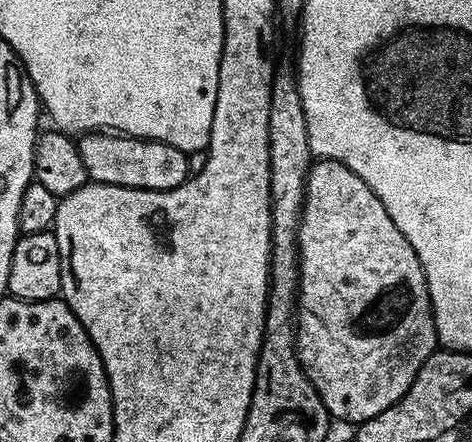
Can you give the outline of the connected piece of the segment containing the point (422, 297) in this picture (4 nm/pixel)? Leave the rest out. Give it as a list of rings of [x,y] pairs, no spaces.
[[[319,159],[312,162],[311,171],[307,174],[307,200],[303,206],[303,216],[301,217],[301,225],[299,226],[299,297],[297,300],[297,338],[299,340],[299,360],[303,363],[303,370],[307,372],[307,376],[311,378],[311,383],[319,390],[319,395],[323,399],[323,404],[328,415],[332,420],[348,419],[351,425],[358,425],[367,419],[377,417],[377,413],[381,413],[385,409],[389,409],[389,405],[393,405],[400,397],[409,389],[409,385],[413,385],[413,381],[419,375],[421,365],[425,365],[425,361],[437,350],[437,336],[435,333],[435,313],[433,304],[429,297],[429,289],[427,288],[427,272],[424,271],[421,261],[417,257],[417,253],[413,249],[413,245],[409,245],[409,241],[405,241],[405,233],[401,233],[401,229],[397,229],[397,225],[393,225],[393,217],[389,217],[389,213],[385,209],[385,205],[381,205],[381,201],[377,197],[377,193],[373,193],[371,184],[361,181],[361,177],[357,177],[357,173],[353,173],[353,169],[349,169],[345,165],[341,165],[341,161],[336,159]]]

